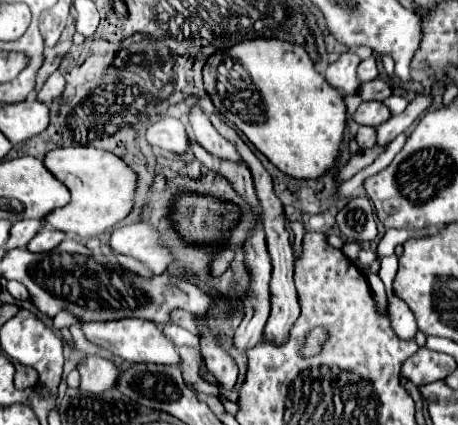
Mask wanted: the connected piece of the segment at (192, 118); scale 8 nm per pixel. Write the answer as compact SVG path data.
M191 107L189 109L189 123L191 123L191 129L193 129L195 139L209 153L215 153L217 157L223 157L223 159L233 159L233 161L239 159L239 153L235 151L235 147L231 143L227 143L227 139L223 139L215 131L215 127L211 125L207 113L201 111L201 107Z

